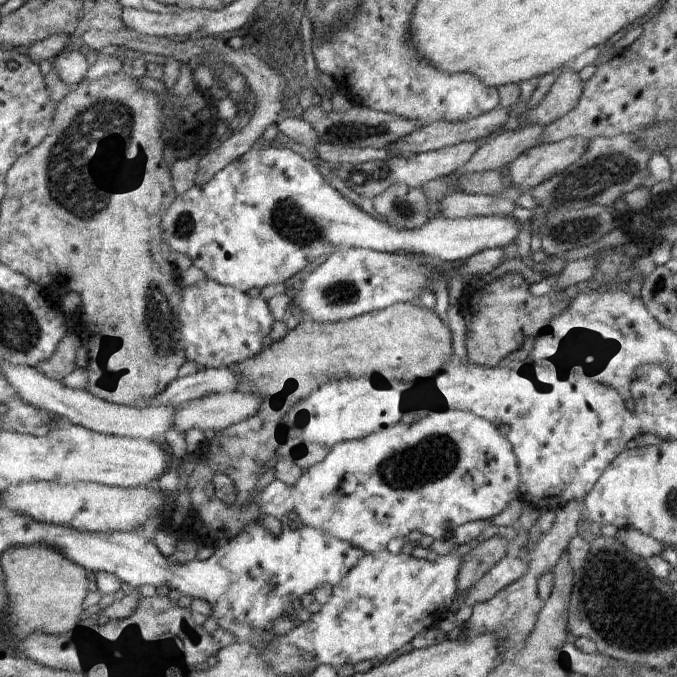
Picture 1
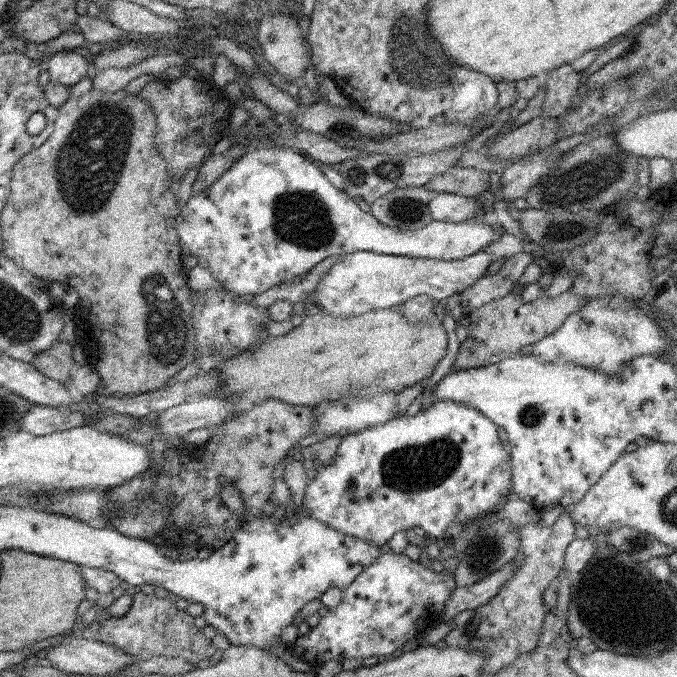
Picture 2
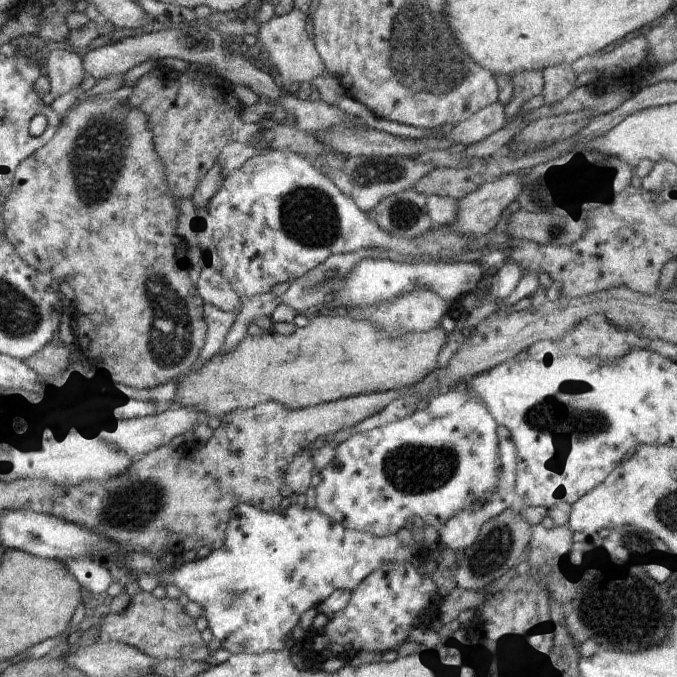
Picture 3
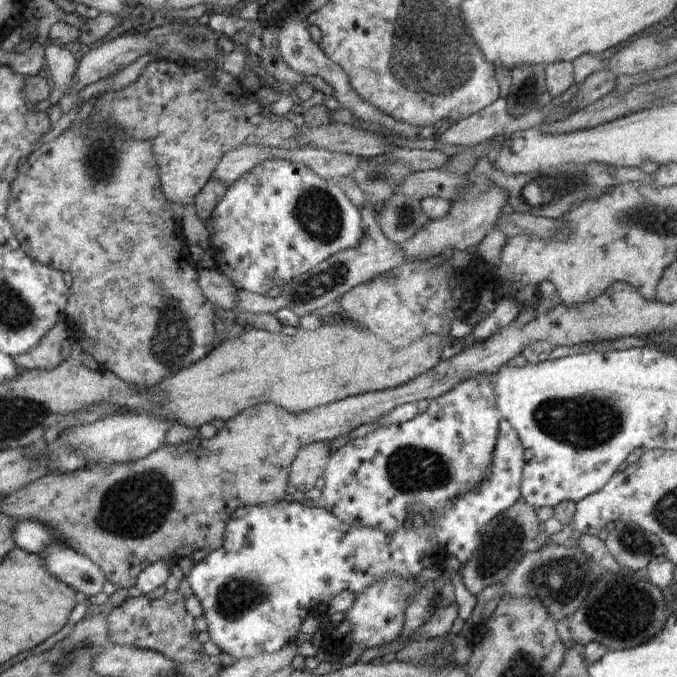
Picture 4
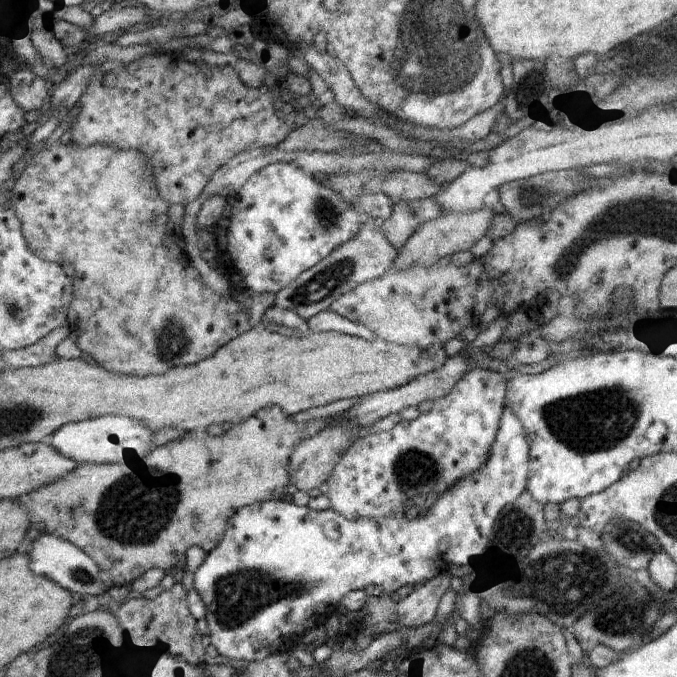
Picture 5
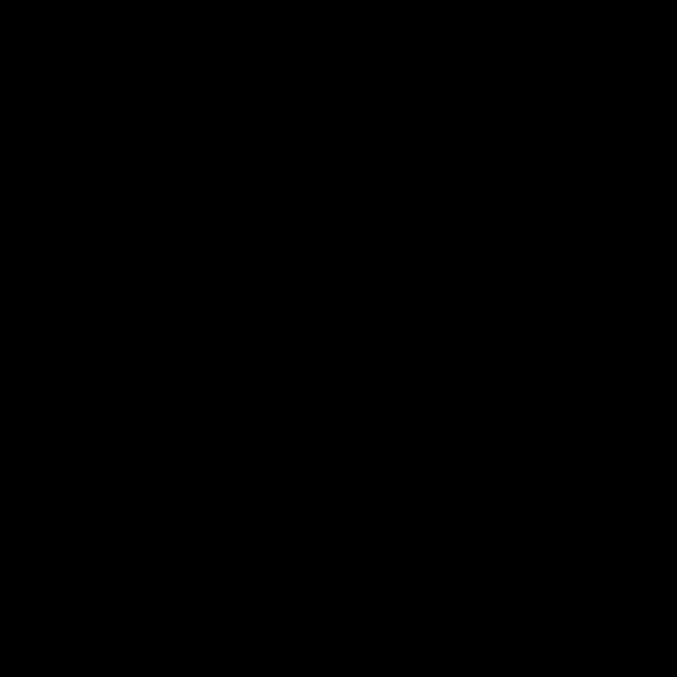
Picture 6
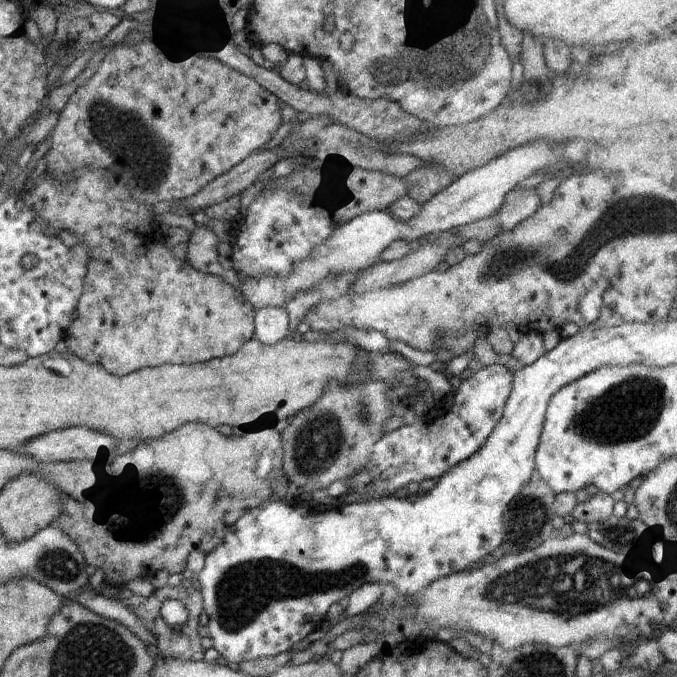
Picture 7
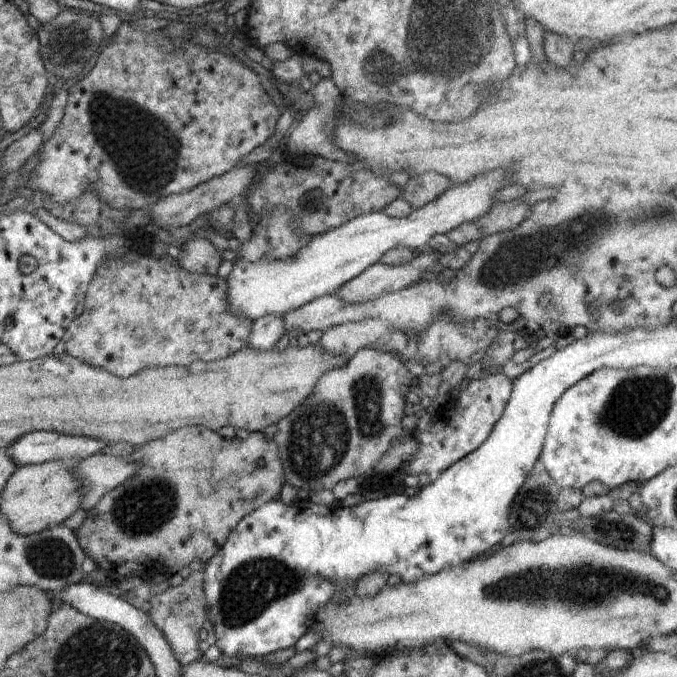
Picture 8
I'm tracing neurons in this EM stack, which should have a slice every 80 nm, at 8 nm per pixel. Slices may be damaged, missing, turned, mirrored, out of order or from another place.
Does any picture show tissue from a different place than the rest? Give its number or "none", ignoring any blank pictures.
none

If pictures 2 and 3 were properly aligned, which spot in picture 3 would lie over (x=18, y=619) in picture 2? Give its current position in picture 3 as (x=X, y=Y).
(x=18, y=619)

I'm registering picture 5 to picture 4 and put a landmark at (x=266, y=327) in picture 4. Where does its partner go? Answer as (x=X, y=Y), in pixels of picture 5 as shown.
(x=266, y=327)

